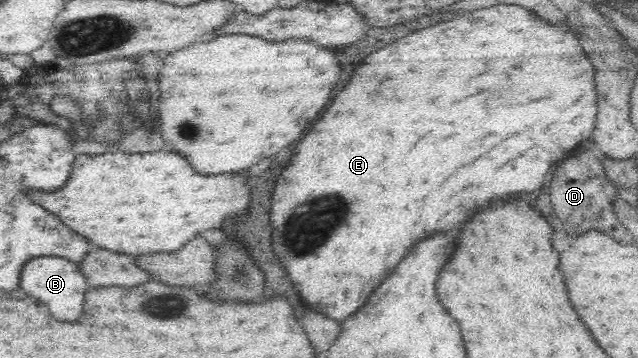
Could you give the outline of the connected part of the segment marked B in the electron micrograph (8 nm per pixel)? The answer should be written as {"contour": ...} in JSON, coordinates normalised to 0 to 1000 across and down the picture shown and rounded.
{"contour":[[[58,718],[39,735],[31,771],[30,802],[42,827],[71,849],[88,894],[118,902],[127,885],[133,818],[138,813],[127,743],[97,718]]]}

